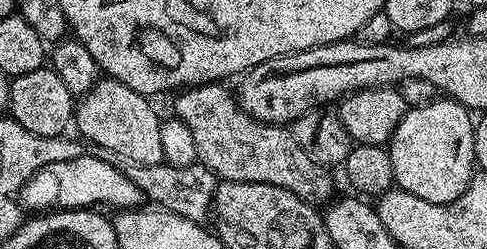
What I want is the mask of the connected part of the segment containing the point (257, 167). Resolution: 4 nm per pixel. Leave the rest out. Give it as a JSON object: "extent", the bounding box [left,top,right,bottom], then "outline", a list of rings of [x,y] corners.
{"extent":[175,83,334,207],"outline":[[[221,83],[198,85],[186,88],[178,96],[182,97],[177,101],[175,116],[183,123],[187,123],[187,128],[191,130],[191,135],[195,139],[198,162],[217,174],[221,181],[271,183],[275,187],[283,187],[287,191],[299,195],[299,199],[308,201],[314,207],[324,206],[334,196],[334,194],[332,195],[333,177],[329,174],[332,172],[326,166],[315,163],[315,159],[310,159],[307,156],[307,151],[303,151],[303,147],[299,147],[299,143],[295,143],[292,132],[286,126],[268,125],[244,113],[238,106],[236,96],[232,92],[228,93],[224,89],[225,87]]]}

